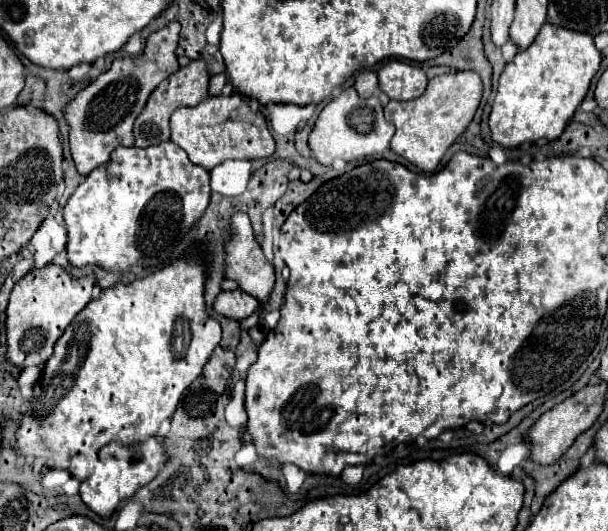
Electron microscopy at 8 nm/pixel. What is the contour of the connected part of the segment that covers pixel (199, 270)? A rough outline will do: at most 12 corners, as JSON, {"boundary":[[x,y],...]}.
{"boundary":[[205,244],[101,290],[19,454],[85,480],[149,438],[221,340]]}

